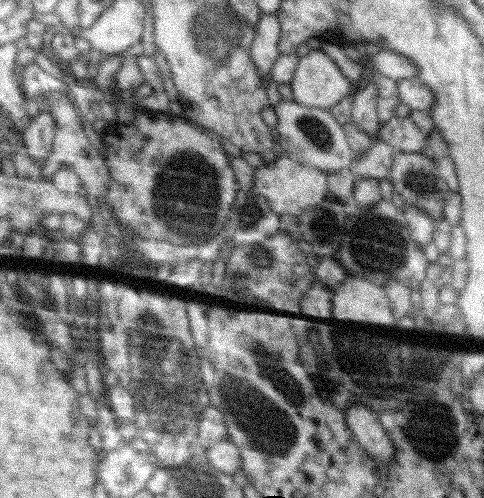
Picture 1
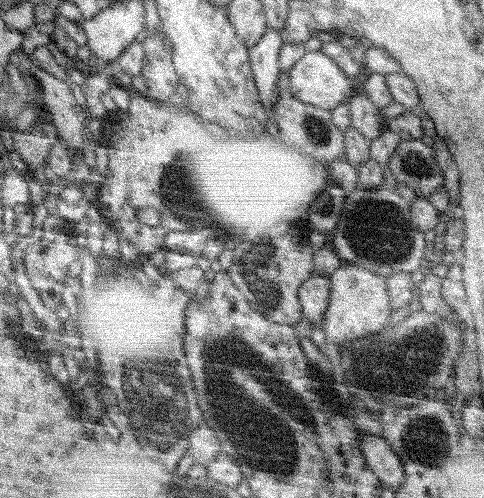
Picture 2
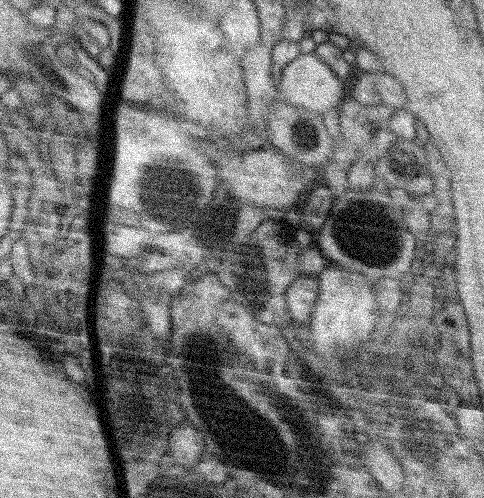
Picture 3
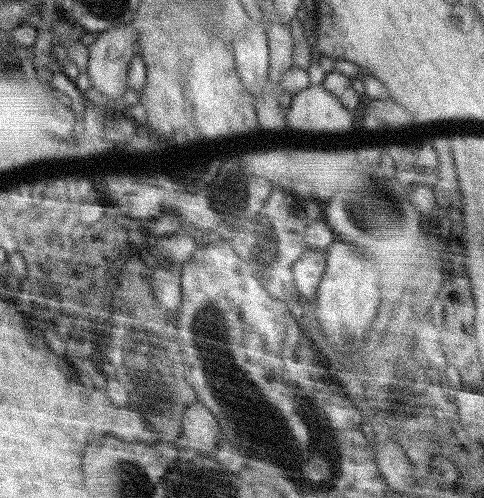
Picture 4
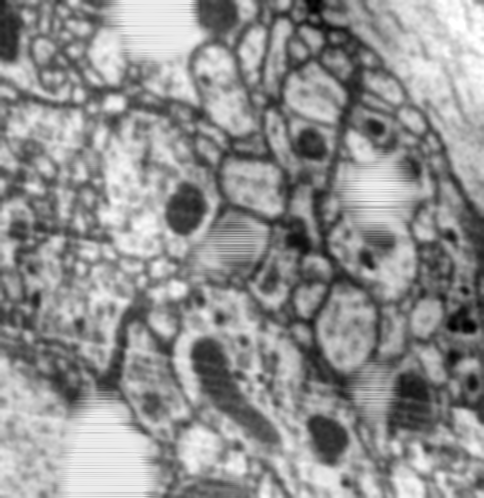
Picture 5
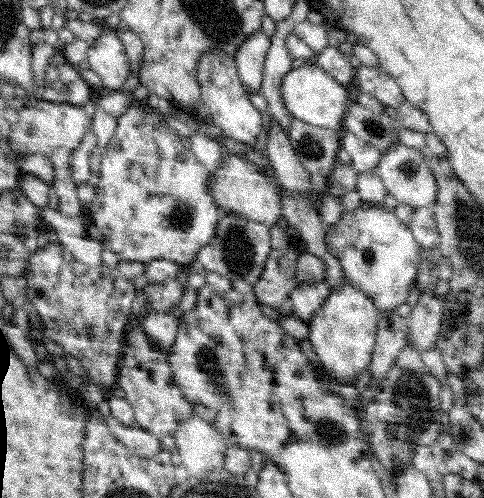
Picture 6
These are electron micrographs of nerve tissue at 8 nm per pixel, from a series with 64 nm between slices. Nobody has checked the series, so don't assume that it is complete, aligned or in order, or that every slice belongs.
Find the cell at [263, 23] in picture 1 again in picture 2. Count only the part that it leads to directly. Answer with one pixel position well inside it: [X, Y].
[265, 56]

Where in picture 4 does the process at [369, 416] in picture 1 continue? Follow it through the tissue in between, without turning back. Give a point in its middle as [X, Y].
[393, 462]

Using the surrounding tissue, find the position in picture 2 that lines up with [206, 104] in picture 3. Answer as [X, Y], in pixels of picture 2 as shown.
[220, 104]

